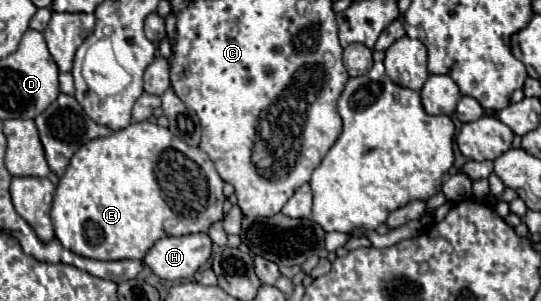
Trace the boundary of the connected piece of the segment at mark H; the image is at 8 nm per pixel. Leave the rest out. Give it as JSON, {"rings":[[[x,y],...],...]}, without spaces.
{"rings":[[[208,233],[162,237],[144,257],[144,263],[162,279],[190,279],[212,253]]]}

